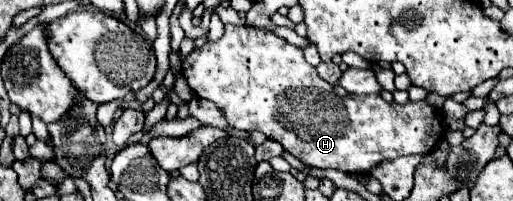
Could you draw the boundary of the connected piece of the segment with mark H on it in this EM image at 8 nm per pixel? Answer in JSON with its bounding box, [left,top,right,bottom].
[182,23,446,175]

